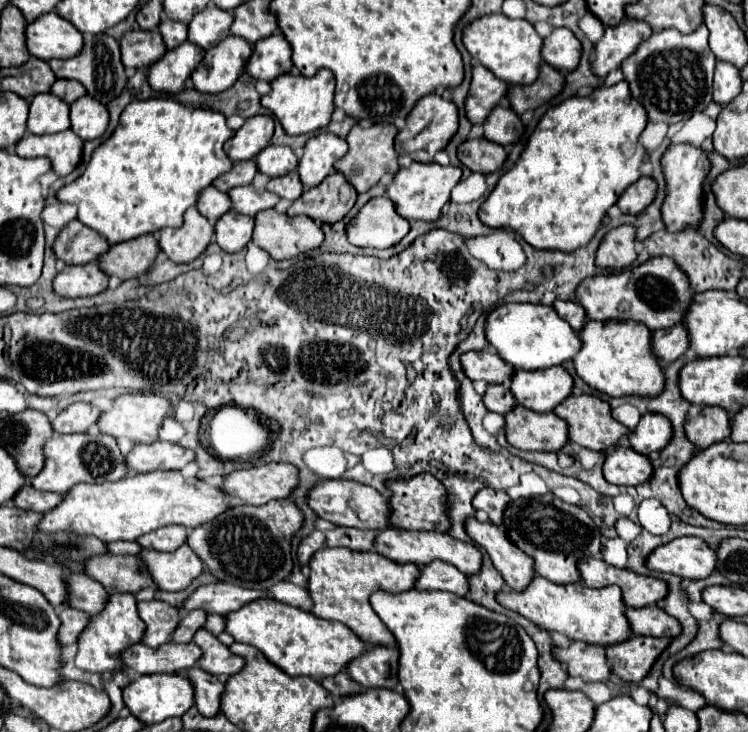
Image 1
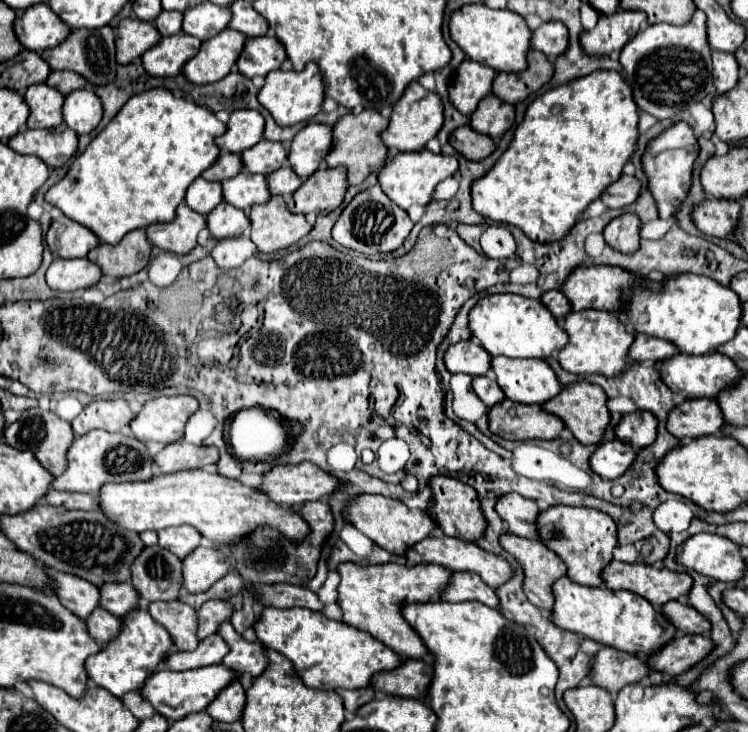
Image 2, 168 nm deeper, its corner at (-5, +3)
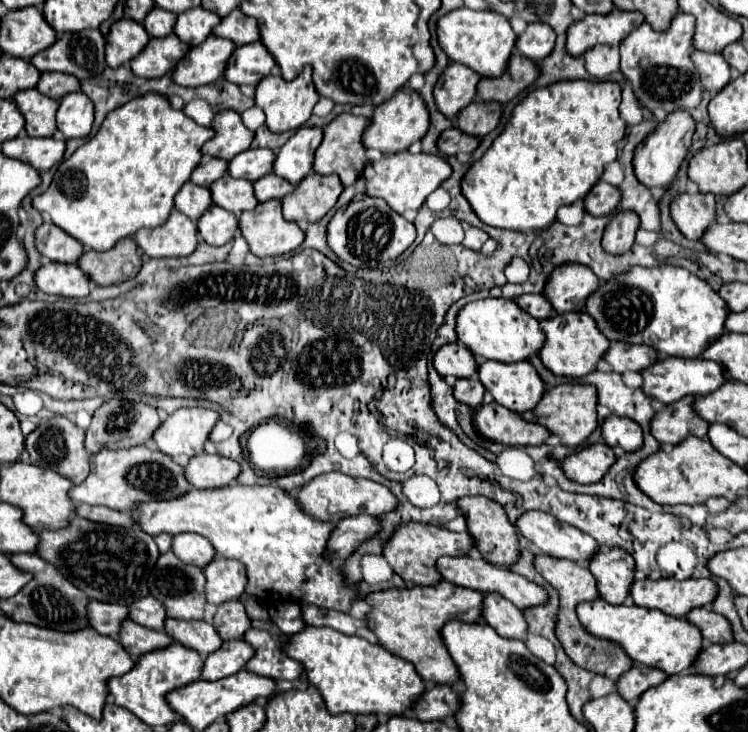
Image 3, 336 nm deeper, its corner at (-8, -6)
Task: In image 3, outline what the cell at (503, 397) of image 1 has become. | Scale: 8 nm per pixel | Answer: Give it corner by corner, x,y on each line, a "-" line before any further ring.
472,376
472,378
462,378
454,386
454,396
458,402
470,406
470,408
480,408
484,404
484,386
482,382

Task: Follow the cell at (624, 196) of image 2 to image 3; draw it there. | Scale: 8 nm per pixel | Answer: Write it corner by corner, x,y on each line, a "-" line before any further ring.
600,180
592,188
592,194
588,194
588,198
584,200
584,208
592,216
606,216
606,214
616,210
620,200
622,200
620,190
616,186
612,186
612,184

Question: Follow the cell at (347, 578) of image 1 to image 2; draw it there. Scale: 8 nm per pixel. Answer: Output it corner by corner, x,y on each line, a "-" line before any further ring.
343,563
339,565
341,585
339,585
339,607
343,609
345,623
371,633
375,639
383,641
387,647
391,647
397,655
403,659
409,657
431,657
429,649
421,641
415,629
403,619
403,605
409,599
415,599
415,603
429,603
433,599
441,599
443,589
447,587
451,579
451,571
447,571
441,565
415,565
405,567
397,563
387,565
355,565
355,563

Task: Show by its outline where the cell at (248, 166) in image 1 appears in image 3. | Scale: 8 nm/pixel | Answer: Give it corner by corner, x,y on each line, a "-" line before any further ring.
204,158
202,164
194,170
192,174
192,182
198,186
208,188
212,182
216,182
216,178
222,178
224,174
228,174
228,162
220,160
220,158

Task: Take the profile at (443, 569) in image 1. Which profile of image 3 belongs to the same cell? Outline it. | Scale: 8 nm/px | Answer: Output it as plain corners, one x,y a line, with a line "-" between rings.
484,592
482,598
482,618
484,622
492,624
502,636
524,640
526,636
526,622
522,610
512,606
506,598
496,592

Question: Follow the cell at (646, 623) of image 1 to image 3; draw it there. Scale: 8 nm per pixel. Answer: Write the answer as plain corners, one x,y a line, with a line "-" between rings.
694,608
686,614
686,620
694,624
702,638
704,644
726,644
732,642
732,628
726,618
722,618
716,612
710,612
708,608

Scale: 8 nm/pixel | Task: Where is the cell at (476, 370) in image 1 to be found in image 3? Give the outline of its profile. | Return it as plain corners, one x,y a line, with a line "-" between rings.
462,342
442,346
434,356
434,368
440,376
456,376
456,378
470,378
478,370
478,362
474,354

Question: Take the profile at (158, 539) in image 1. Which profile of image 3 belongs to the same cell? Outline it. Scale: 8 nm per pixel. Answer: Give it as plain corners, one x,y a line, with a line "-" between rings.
176,534
172,536
172,552
182,560
192,566
206,566
214,556
216,550
212,544
198,534

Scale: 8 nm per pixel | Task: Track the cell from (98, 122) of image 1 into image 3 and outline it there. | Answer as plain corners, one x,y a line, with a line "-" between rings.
84,92
66,94
60,100
56,120
58,120
58,130
64,134
66,140
86,138
94,124
92,100

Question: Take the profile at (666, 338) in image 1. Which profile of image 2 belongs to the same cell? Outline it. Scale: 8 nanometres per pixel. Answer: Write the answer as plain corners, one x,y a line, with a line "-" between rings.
635,333
635,341
629,349
629,359
631,361
663,361
667,357
673,357
677,353
675,345
657,337
649,337
645,333

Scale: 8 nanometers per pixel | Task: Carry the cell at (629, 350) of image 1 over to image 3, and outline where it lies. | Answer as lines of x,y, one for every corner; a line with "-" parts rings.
572,312
572,314
554,314
554,318
540,322
542,330
546,332
544,350
540,350
540,358
548,370
552,370
558,376
570,376
580,378
596,370
598,362
604,358
604,354
610,348
608,338
600,334
596,320
586,312

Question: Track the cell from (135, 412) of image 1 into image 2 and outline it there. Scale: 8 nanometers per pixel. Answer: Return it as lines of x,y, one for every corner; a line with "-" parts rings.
191,395
157,397
143,405
131,421
133,435
139,441
159,441
163,445
183,439
187,419
199,409
199,401

